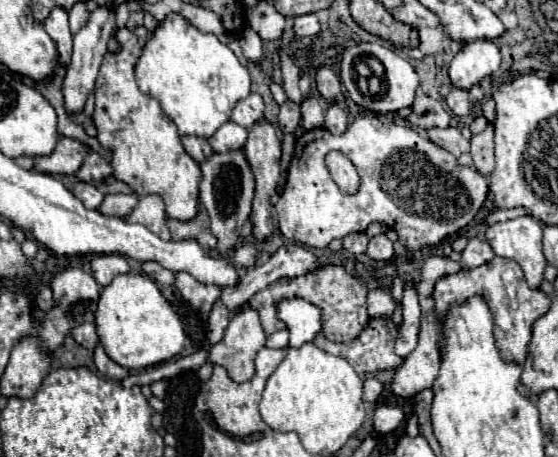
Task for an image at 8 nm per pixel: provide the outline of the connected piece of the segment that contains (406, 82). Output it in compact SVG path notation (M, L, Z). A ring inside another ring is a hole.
M360 43L360 45L356 45L356 47L346 49L346 53L344 53L344 57L342 57L340 77L342 77L342 83L344 83L344 87L348 89L348 95L352 97L352 101L354 101L356 105L368 109L368 111L374 111L374 113L394 113L394 111L400 111L400 109L410 107L412 101L414 101L416 89L418 89L418 75L416 75L416 71L414 71L414 67L412 67L406 59L398 57L394 51L390 51L390 49L386 49L386 47L378 45L378 43ZM354 53L356 53L356 55L358 55L358 53L370 53L370 55L374 55L374 57L378 57L378 59L382 61L382 65L384 65L384 79L386 79L386 93L384 93L382 97L370 97L370 95L362 95L362 93L360 93L358 83L356 83L356 81L358 81L358 75L356 75L354 67L352 67Z

